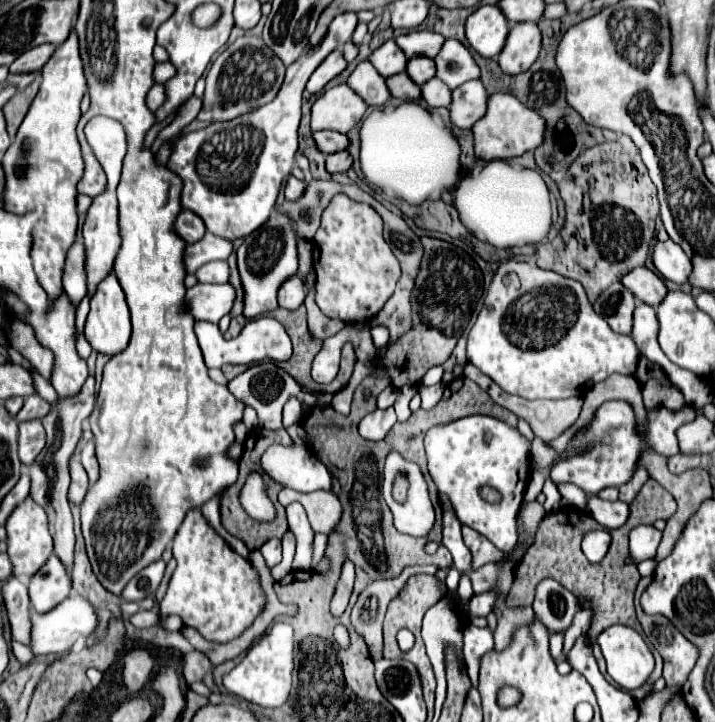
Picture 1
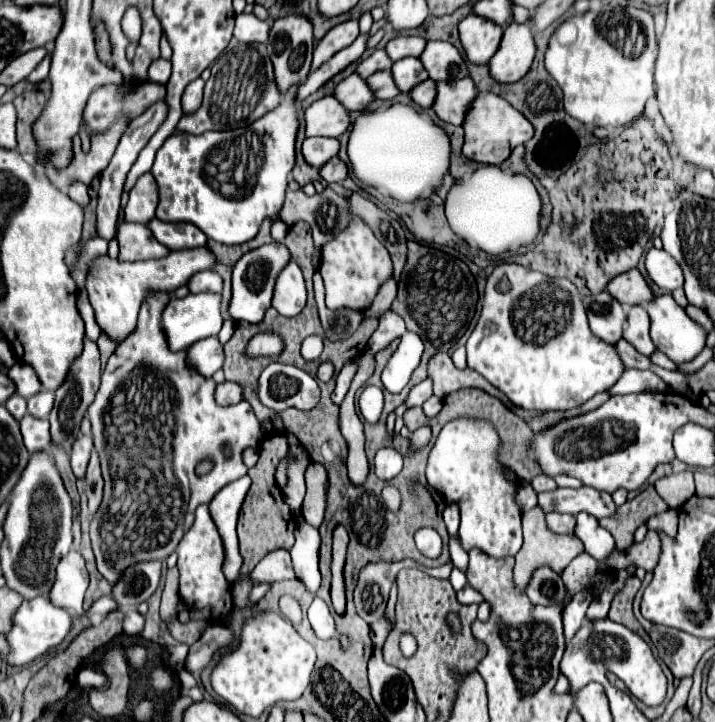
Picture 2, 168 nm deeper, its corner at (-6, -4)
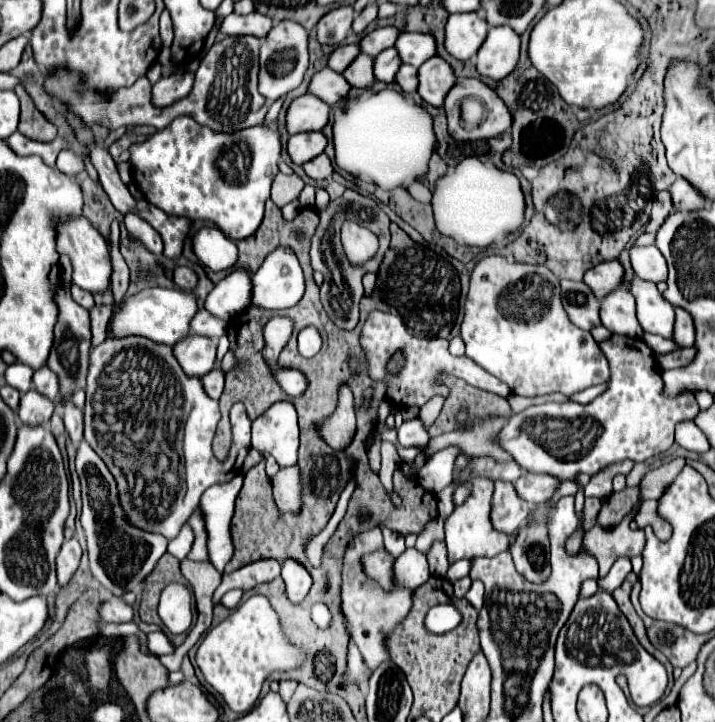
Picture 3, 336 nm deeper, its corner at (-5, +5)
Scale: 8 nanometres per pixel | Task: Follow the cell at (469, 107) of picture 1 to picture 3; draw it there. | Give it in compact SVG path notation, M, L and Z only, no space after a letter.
M442 57L426 59L418 69L418 93L434 107L442 107L446 93L454 87L454 81L454 71Z

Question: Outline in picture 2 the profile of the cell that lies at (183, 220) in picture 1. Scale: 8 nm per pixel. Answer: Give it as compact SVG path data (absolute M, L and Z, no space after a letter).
M153 218L149 222L153 236L165 244L169 250L183 250L183 248L197 248L207 244L207 236L191 222L161 222Z

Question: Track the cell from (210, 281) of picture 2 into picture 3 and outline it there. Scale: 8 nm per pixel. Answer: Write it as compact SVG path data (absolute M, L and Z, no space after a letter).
M176 267L172 273L172 281L182 291L190 291L196 287L196 275L188 267Z

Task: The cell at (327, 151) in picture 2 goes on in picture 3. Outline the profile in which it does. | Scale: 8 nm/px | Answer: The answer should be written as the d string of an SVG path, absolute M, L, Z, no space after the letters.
M320 131L314 133L298 133L288 139L288 155L296 165L304 165L316 155L324 153L326 137Z

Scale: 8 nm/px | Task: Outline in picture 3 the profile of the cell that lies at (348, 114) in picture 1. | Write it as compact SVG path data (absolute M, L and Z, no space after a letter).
M302 95L288 105L286 111L286 129L288 135L302 131L320 131L328 123L330 105L320 101L314 95Z

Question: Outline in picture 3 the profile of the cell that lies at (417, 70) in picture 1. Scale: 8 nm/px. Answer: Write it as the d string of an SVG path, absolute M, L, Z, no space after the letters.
M394 47L378 53L374 57L374 77L376 77L376 81L392 83L400 65L402 65L402 61L398 59L398 51Z

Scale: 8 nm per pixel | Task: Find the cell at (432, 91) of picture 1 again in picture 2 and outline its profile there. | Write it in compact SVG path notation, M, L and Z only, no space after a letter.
M425 80L423 84L417 84L411 90L411 98L421 106L421 108L431 108L435 102L435 80Z

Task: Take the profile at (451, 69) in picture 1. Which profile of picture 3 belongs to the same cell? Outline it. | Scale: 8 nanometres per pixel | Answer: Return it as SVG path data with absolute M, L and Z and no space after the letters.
M400 33L394 43L402 63L420 67L426 59L436 55L436 43L432 35L426 33Z

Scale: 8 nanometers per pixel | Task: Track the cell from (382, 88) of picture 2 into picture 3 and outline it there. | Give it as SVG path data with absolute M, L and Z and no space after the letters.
M360 53L354 63L350 63L350 67L346 67L346 71L342 71L342 75L346 77L346 81L352 87L370 87L374 83L374 75L372 75L372 59L364 53Z

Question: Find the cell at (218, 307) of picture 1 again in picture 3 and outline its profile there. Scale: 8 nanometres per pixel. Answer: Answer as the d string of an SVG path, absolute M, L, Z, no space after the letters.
M162 287L142 289L132 295L126 295L120 309L110 319L110 337L122 339L136 335L146 337L154 343L174 345L176 341L186 337L186 331L190 331L190 321L196 315L196 311L198 311L196 297L190 291L186 293L180 289L162 289Z

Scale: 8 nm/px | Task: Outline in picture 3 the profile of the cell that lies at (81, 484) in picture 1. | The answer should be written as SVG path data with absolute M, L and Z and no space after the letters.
M66 401L66 411L64 411L64 425L66 431L72 439L74 445L82 441L82 431L84 431L84 419L82 419L82 409L78 409L72 401Z

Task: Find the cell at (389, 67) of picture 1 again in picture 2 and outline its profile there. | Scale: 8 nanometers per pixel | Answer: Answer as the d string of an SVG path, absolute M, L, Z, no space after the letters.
M375 50L371 56L367 56L359 66L357 66L357 72L367 78L379 70L391 70L391 58L387 56L385 50Z

